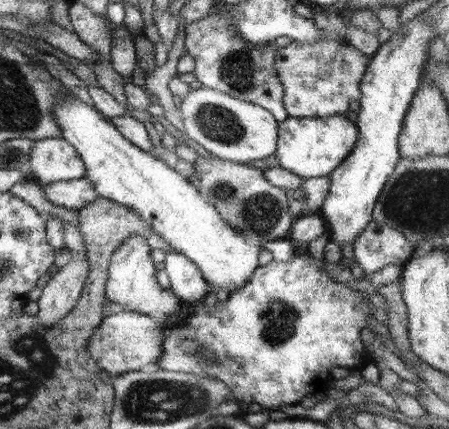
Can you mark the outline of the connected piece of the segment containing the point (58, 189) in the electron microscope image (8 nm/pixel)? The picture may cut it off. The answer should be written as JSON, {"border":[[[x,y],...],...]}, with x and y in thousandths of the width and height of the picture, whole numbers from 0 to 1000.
{"border":[[[189,413],[94,431],[100,459],[125,480],[178,490],[220,459],[207,429]]]}

